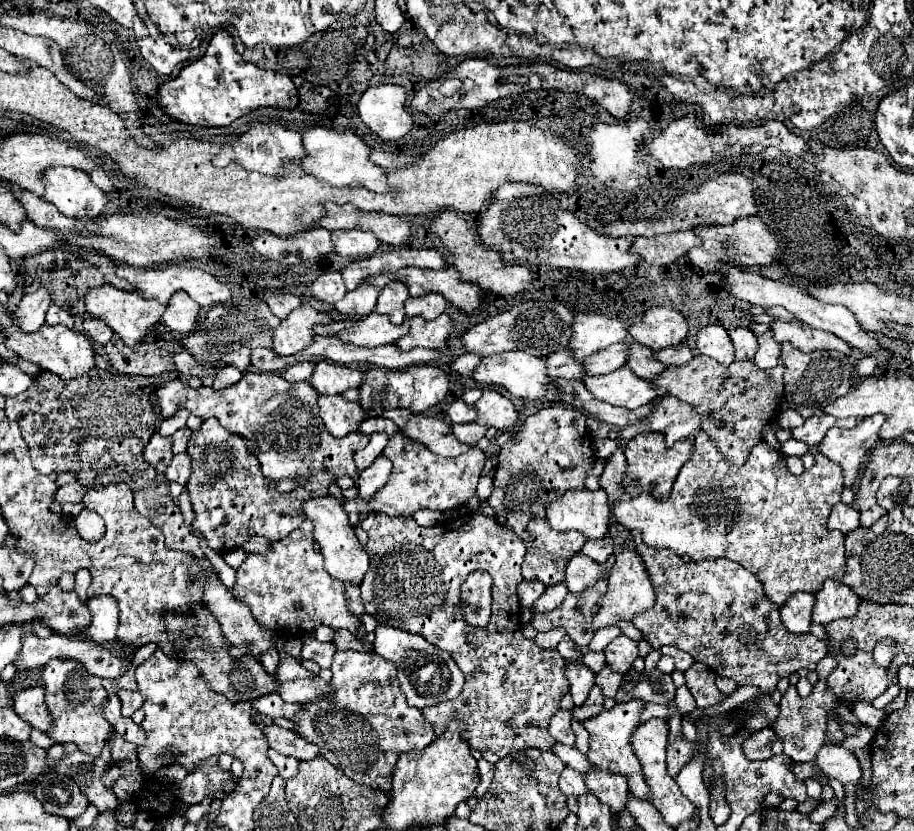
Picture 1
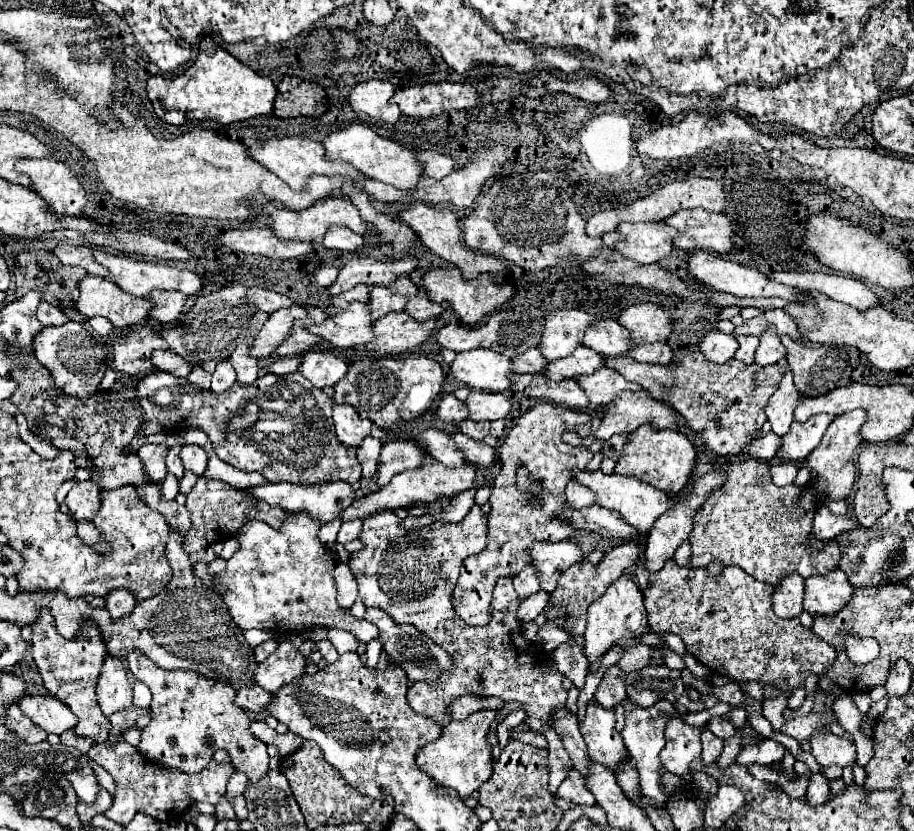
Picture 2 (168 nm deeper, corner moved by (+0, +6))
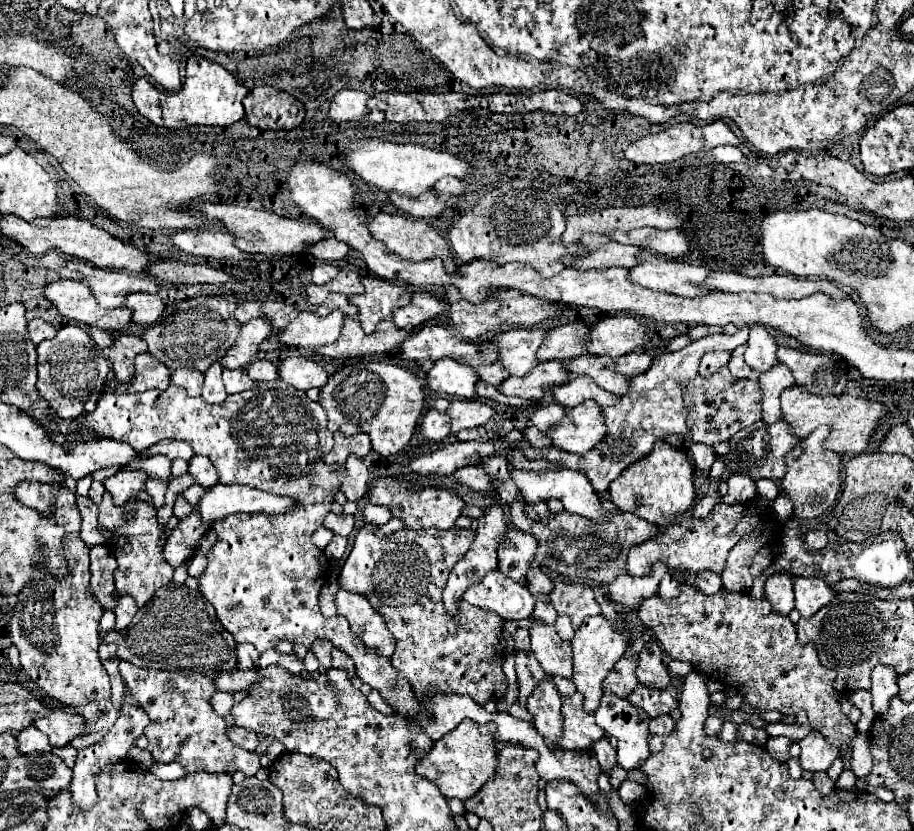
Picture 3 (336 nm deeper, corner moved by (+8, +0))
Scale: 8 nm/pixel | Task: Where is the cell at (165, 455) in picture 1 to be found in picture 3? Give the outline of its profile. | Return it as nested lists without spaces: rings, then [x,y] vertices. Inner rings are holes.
[[[122,468],[114,476],[106,478],[102,484],[104,484],[106,492],[112,496],[114,504],[116,506],[124,506],[130,498],[138,496],[138,492],[142,490],[142,484],[146,480],[148,480],[148,476],[144,472]]]

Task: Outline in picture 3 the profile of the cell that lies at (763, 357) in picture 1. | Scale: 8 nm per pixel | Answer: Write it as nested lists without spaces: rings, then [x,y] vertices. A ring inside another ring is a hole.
[[[760,324],[750,326],[750,338],[748,338],[746,346],[748,348],[746,348],[744,360],[752,370],[766,372],[778,362],[778,358],[776,358],[778,346],[764,326],[760,326]]]

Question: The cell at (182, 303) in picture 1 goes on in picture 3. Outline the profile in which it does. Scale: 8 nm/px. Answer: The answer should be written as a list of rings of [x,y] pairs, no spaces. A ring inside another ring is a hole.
[[[130,294],[126,306],[132,310],[132,320],[136,324],[154,324],[164,310],[160,296],[150,294]]]

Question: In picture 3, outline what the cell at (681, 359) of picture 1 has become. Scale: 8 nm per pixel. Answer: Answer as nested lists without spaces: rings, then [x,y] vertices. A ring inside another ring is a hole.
[[[632,352],[632,354],[620,356],[616,360],[616,370],[614,372],[632,378],[632,376],[638,376],[638,374],[646,372],[650,368],[650,364],[652,364],[652,358],[646,352]]]

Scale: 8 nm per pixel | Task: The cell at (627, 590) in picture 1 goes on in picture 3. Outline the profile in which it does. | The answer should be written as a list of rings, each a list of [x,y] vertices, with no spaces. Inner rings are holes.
[[[604,616],[586,618],[580,630],[572,638],[572,650],[574,650],[574,684],[576,690],[584,696],[584,710],[588,714],[594,714],[598,710],[600,698],[602,698],[602,682],[614,668],[614,664],[624,656],[628,644],[628,636],[620,632],[620,628],[614,628]]]

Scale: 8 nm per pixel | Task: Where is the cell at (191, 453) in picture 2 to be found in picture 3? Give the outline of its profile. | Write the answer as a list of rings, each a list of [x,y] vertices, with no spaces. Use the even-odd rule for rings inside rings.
[[[194,456],[190,460],[188,472],[196,478],[196,482],[204,488],[212,488],[214,484],[218,484],[218,472],[212,466],[212,462],[206,456]]]

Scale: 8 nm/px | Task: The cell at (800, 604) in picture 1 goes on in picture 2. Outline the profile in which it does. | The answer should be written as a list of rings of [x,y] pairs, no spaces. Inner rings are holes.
[[[790,574],[774,590],[772,610],[774,614],[778,614],[778,618],[796,618],[804,610],[802,598],[804,598],[804,578],[798,574]]]

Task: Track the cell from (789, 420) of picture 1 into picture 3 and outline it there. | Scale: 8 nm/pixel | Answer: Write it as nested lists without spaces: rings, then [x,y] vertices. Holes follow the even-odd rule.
[[[794,385],[782,392],[782,418],[790,424],[790,430],[800,440],[804,440],[818,426],[830,426],[832,432],[824,440],[824,448],[838,452],[838,454],[860,454],[866,450],[874,428],[884,418],[884,406],[878,402],[870,402],[870,400],[854,398],[854,396],[844,396],[844,394],[820,398],[820,396],[806,392],[806,388],[798,388],[798,385]]]

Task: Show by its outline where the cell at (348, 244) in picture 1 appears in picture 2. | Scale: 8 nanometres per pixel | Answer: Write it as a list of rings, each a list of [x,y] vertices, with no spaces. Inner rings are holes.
[[[330,226],[330,230],[324,234],[324,246],[332,250],[346,250],[354,252],[362,248],[364,238],[360,234],[354,234],[352,230],[346,230],[344,226]]]

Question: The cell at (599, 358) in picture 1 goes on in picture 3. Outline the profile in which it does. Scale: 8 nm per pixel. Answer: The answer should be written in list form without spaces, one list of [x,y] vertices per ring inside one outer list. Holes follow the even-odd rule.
[[[550,360],[542,362],[536,368],[532,368],[526,376],[520,378],[506,378],[498,390],[506,396],[518,396],[518,398],[542,398],[544,392],[552,386],[564,384],[570,380],[570,374],[564,368],[564,362],[560,360]]]

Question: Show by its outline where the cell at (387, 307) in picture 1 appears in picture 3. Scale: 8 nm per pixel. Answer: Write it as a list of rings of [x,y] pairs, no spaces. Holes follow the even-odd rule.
[[[364,276],[364,294],[352,296],[350,302],[358,308],[358,320],[366,334],[374,332],[380,320],[388,320],[396,308],[410,304],[412,294],[406,284]]]

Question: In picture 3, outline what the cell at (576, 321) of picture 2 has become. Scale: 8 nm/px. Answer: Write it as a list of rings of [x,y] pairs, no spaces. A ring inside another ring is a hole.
[[[510,330],[494,340],[498,362],[502,362],[510,376],[524,376],[536,362],[536,350],[542,344],[546,330]]]

